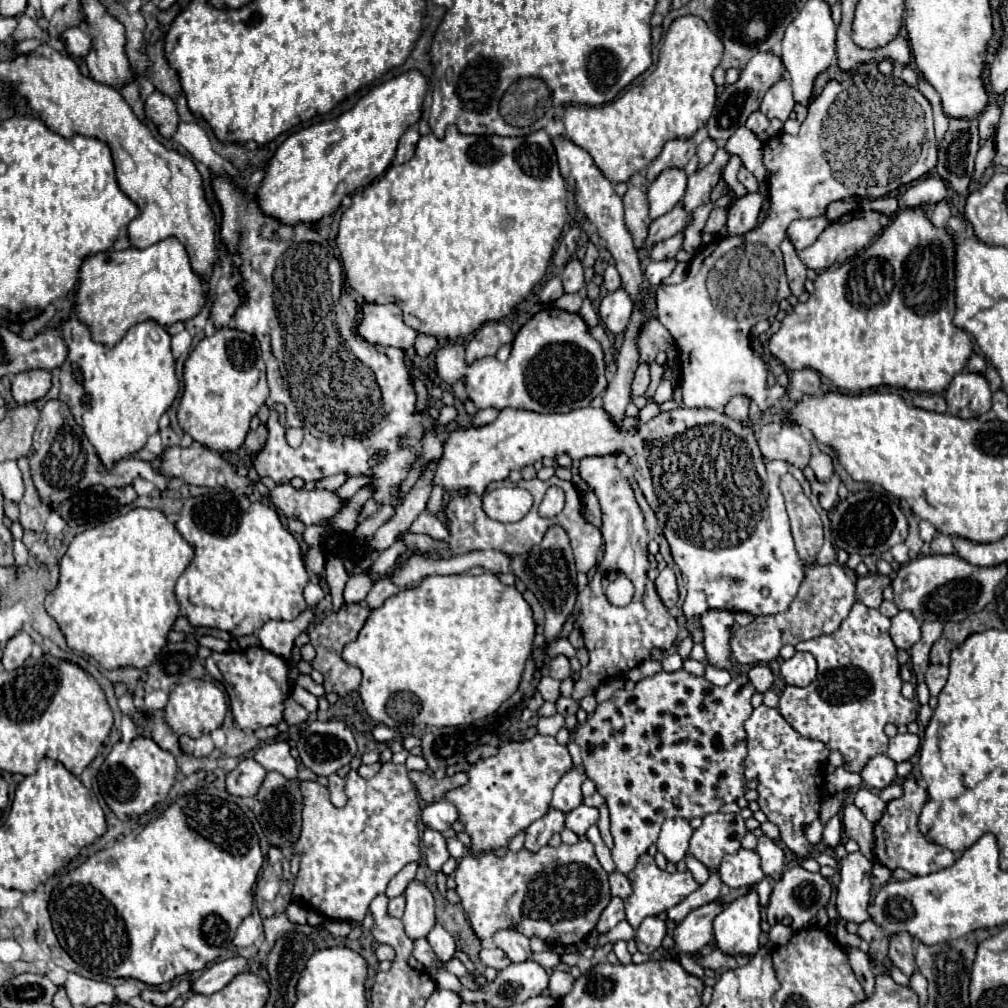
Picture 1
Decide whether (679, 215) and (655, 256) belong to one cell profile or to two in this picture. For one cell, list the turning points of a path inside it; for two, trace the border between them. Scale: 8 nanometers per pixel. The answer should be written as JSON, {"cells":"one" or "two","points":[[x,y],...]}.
{"cells":"two","points":[[652,248],[656,246],[658,242],[662,242],[662,240],[666,240],[666,238],[671,238],[676,234],[682,233]]}

